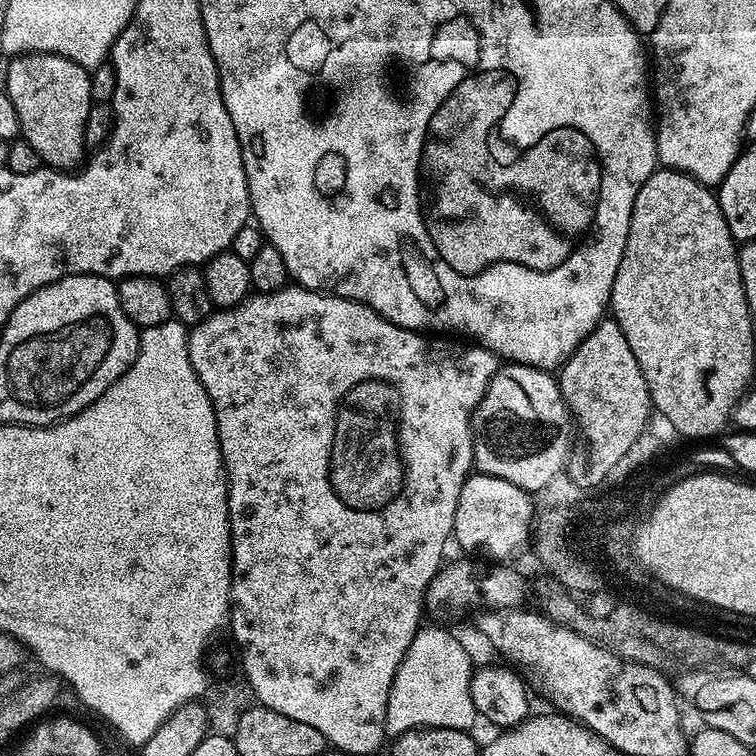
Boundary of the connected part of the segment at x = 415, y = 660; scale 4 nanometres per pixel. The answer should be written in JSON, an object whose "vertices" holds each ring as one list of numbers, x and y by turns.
{"vertices":[[421,626,416,632,416,636,410,642,408,652,402,658,402,662,398,666,398,670,394,674,394,682,390,686,390,698,388,699,388,705,386,706,386,722,384,723,385,733,389,737,395,738,401,736,402,733,408,732,411,728,453,728,454,730,468,730,471,729,471,724,478,720,478,713,474,706,474,698,470,698,470,682,472,681,472,674,474,671,474,663,468,657,468,652,464,649,464,644,455,636,452,632,447,632,447,627,444,626,432,626,436,628,428,628,428,626]]}

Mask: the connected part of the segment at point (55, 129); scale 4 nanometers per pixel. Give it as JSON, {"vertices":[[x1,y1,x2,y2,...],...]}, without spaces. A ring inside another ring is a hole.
{"vertices":[[33,52,7,62,6,91,10,102,14,102,14,110,18,110,20,136,38,150,41,161,47,167,75,169,86,156,84,131,94,103,89,69,78,66,70,58,49,52]]}

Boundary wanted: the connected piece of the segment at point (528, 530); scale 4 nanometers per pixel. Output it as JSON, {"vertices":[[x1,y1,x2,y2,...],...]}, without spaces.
{"vertices":[[483,474,469,475,467,482,462,486,462,494,458,494,458,506,454,510,454,526,452,536,454,544,461,548,461,553,472,554,477,548,480,552,489,552,496,556,497,561,507,561,507,556,520,552,524,543,529,543,534,532,534,500,529,493,522,491,514,482,506,482,502,478,494,478]]}

